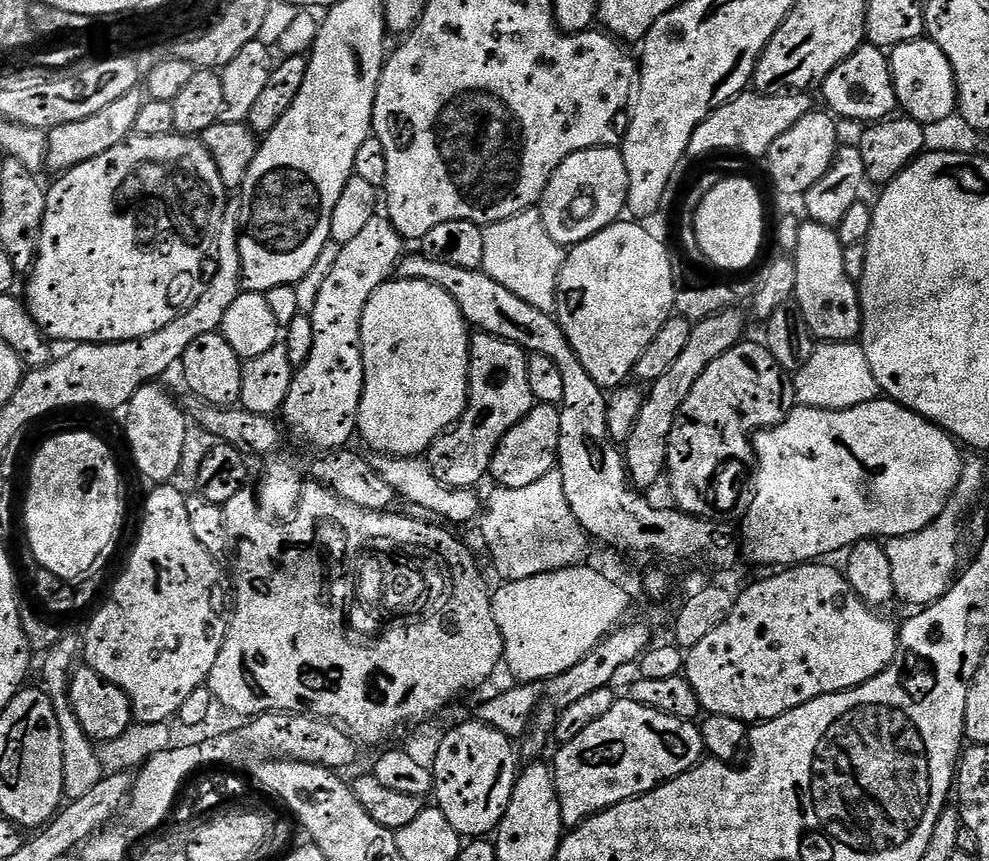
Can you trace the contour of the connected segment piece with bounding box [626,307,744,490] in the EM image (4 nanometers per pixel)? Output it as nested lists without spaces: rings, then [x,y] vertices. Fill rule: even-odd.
[[[739,307],[727,308],[725,312],[693,323],[690,342],[678,362],[662,374],[662,378],[651,381],[644,397],[642,414],[638,416],[638,422],[634,426],[634,434],[630,434],[626,445],[626,463],[628,466],[628,479],[637,489],[648,490],[652,488],[665,475],[668,467],[668,443],[670,434],[674,430],[674,422],[682,410],[682,402],[690,394],[694,382],[702,378],[706,366],[714,362],[714,358],[722,358],[726,350],[730,350],[735,344],[741,343],[744,332],[744,316]]]

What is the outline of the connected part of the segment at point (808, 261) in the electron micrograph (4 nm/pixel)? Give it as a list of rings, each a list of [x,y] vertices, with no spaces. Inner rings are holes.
[[[804,222],[794,233],[796,239],[796,269],[798,286],[794,303],[800,307],[813,336],[820,342],[855,341],[861,335],[864,315],[860,309],[860,289],[857,281],[846,274],[845,247],[835,228]]]

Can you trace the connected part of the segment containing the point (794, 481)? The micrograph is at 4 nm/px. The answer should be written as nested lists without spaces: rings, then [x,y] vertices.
[[[877,398],[866,402],[862,406],[839,408],[838,410],[797,406],[778,426],[766,428],[763,432],[757,432],[754,437],[754,447],[756,449],[758,483],[754,488],[750,510],[744,515],[742,521],[742,527],[744,527],[742,544],[747,551],[748,548],[752,551],[752,556],[758,563],[780,564],[776,566],[795,566],[820,562],[825,558],[832,558],[828,556],[834,555],[835,552],[841,551],[840,553],[843,553],[860,540],[909,536],[915,532],[921,532],[922,529],[930,526],[943,514],[944,508],[956,492],[966,463],[966,456],[960,453],[962,451],[961,445],[952,439],[950,433],[939,428],[938,425],[927,420],[924,416],[919,416],[914,410],[887,398]]]

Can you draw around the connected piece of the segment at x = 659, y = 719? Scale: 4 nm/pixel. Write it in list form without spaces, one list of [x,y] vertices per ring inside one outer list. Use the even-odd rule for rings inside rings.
[[[630,698],[617,699],[614,706],[598,722],[590,722],[574,742],[566,742],[555,749],[554,775],[562,806],[562,818],[569,829],[574,829],[596,812],[613,808],[618,802],[638,798],[652,792],[667,780],[673,780],[701,763],[705,755],[704,739],[693,721],[670,718],[650,706],[642,706]]]

